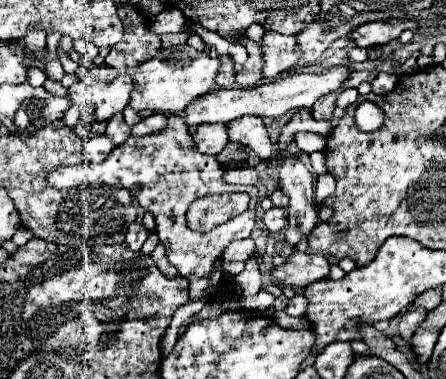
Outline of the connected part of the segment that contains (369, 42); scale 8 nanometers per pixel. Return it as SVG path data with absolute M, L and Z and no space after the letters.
M392 18L386 22L368 22L358 26L350 38L358 48L372 48L372 46L382 46L392 40L398 39L405 30L418 32L420 26L414 20Z

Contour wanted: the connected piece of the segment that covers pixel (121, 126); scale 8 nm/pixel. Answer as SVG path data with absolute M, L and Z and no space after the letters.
M122 114L112 116L112 118L108 120L108 124L106 124L106 136L110 136L116 146L122 146L122 144L128 140L130 132L132 132L132 128L124 122Z

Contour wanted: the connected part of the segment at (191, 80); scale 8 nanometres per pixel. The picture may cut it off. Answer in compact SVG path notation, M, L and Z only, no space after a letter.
M186 44L166 48L166 50L158 52L158 56L142 62L134 72L130 72L132 82L134 82L134 90L130 94L130 106L136 112L158 110L164 114L178 114L178 112L186 110L186 106L192 100L196 100L216 88L214 78L218 74L218 66L220 66L220 60L214 60L208 54L198 52L198 54L190 56Z

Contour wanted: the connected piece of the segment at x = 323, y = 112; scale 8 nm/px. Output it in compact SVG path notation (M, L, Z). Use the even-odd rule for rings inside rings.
M341 88L336 92L332 92L332 94L328 94L328 96L324 96L324 98L320 98L320 100L312 106L312 116L314 116L314 120L330 120L330 118L332 118L332 112L334 112L334 108L336 108L336 101L340 92Z

